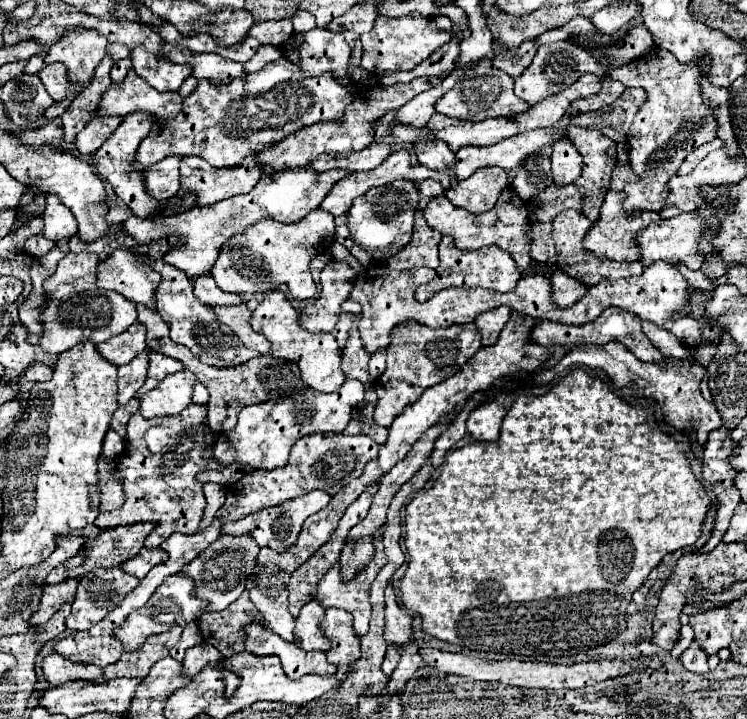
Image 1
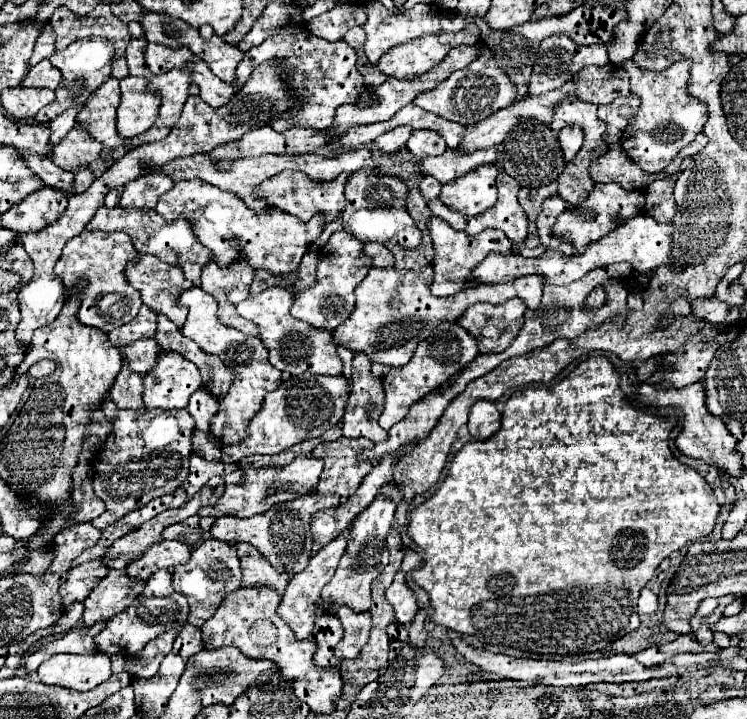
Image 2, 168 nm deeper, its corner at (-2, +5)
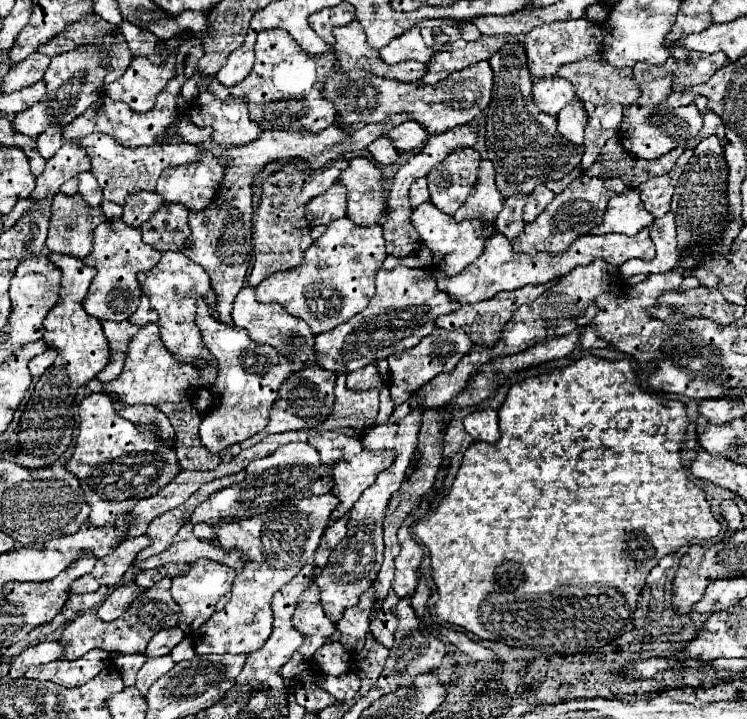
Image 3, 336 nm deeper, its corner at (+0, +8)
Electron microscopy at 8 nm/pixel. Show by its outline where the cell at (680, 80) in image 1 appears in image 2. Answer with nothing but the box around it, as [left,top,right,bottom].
[620,60,708,172]

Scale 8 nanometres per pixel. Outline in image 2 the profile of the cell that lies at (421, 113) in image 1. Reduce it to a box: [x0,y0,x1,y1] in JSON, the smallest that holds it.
[374,126,412,154]

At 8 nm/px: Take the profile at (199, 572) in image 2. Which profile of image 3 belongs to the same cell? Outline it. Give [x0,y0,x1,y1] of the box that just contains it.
[172,559,236,633]

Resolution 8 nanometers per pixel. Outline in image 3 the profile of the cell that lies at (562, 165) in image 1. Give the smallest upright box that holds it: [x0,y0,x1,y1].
[558,105,588,145]

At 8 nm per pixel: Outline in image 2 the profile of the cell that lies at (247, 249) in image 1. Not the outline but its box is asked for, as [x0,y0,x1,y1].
[156,180,326,274]

